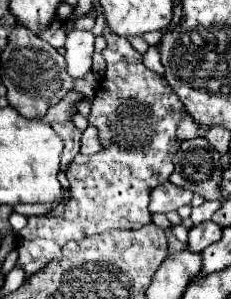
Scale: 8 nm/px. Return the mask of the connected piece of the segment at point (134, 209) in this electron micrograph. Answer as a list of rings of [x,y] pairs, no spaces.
[[[109,33],[105,41],[107,41],[107,47],[103,49],[101,55],[105,57],[107,71],[105,71],[105,77],[101,79],[101,85],[97,89],[97,95],[91,105],[91,115],[89,115],[89,125],[99,129],[99,137],[105,149],[97,155],[79,153],[70,163],[66,176],[70,183],[71,193],[61,215],[27,217],[27,225],[19,231],[21,239],[17,243],[17,249],[19,249],[17,265],[23,267],[27,275],[37,273],[49,261],[57,259],[67,241],[73,241],[73,239],[79,241],[79,239],[85,239],[89,235],[97,235],[109,229],[139,229],[151,223],[151,213],[147,209],[151,191],[157,185],[167,183],[171,177],[171,171],[174,171],[173,155],[179,149],[179,141],[175,139],[177,123],[187,115],[187,111],[183,109],[183,103],[179,101],[179,97],[173,93],[173,89],[163,77],[159,77],[157,73],[149,71],[143,65],[141,61],[143,57],[129,45],[125,37]]]

